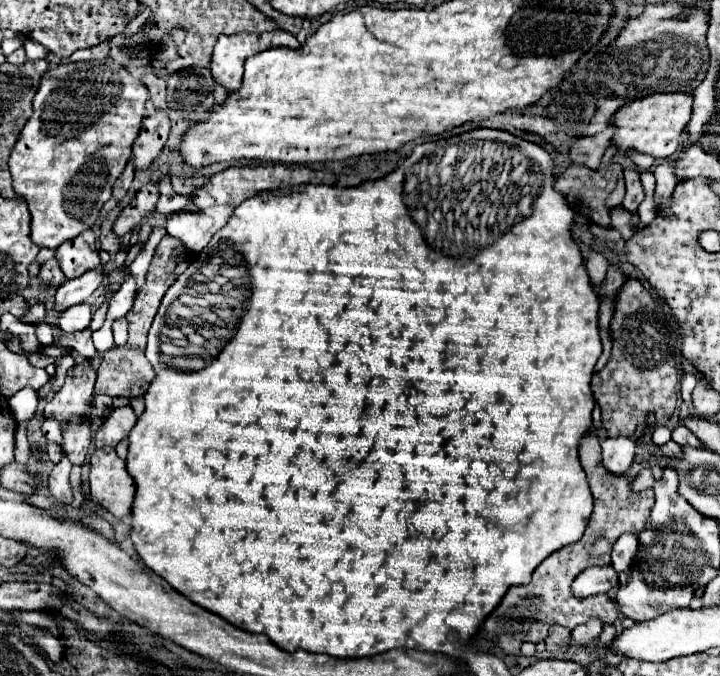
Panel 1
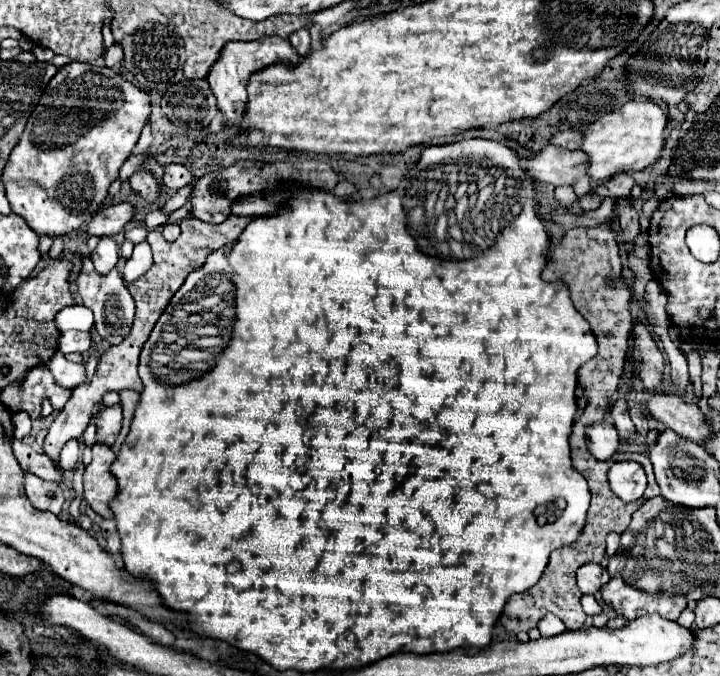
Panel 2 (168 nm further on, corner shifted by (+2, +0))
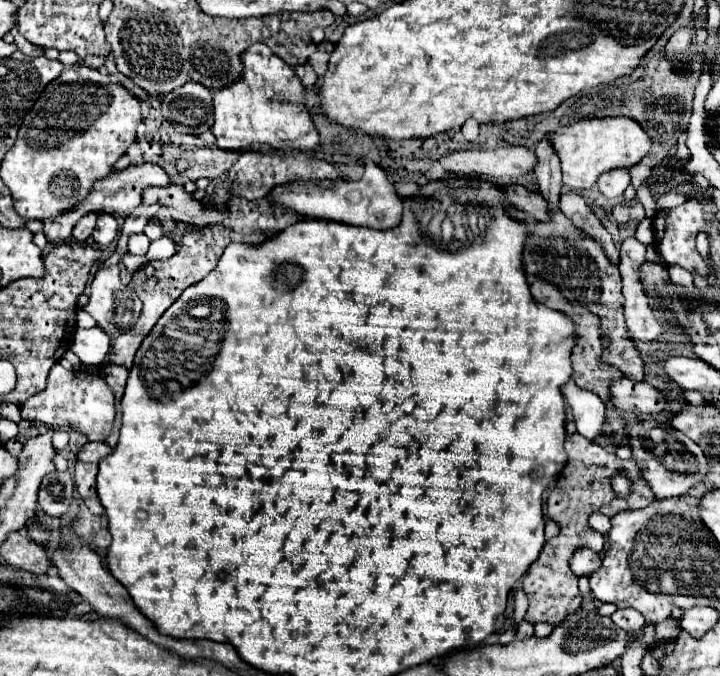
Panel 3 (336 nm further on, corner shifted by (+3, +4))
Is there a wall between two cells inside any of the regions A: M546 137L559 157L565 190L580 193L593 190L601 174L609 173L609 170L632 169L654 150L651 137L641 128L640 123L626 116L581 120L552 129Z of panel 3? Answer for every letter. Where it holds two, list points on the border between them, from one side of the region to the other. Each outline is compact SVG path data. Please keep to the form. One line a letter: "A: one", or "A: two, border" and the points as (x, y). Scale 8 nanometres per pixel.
A: one

